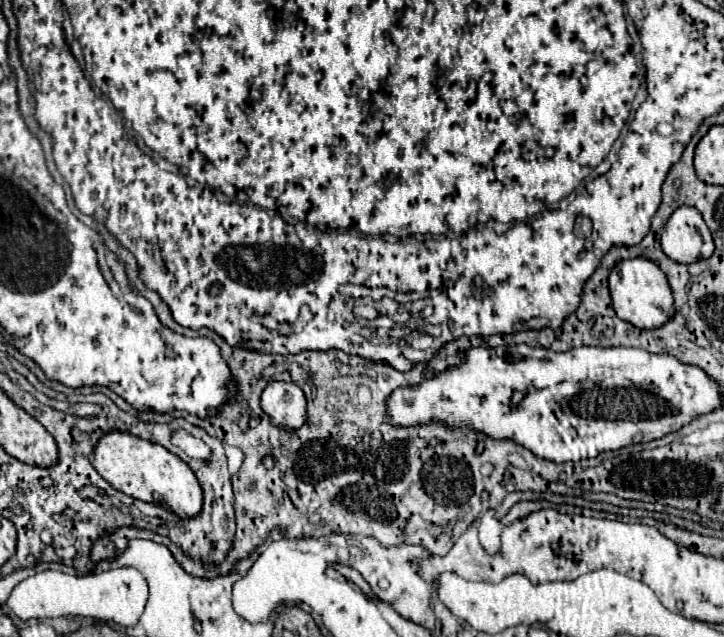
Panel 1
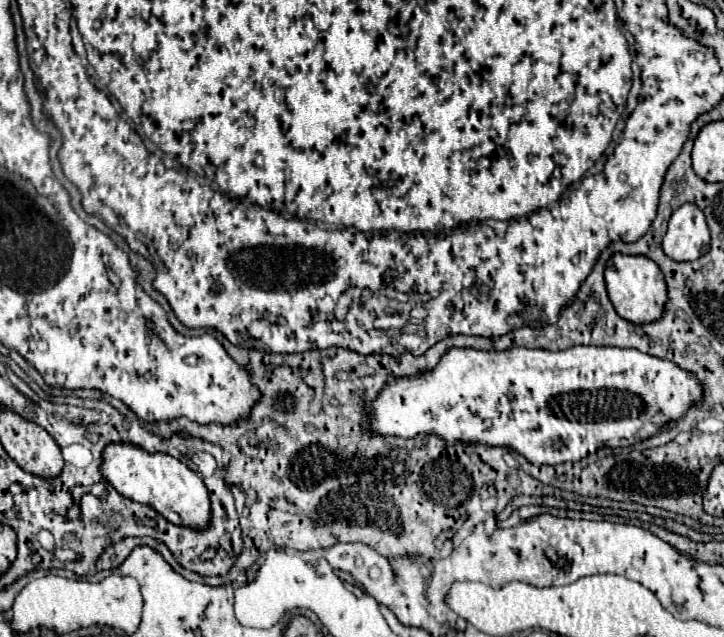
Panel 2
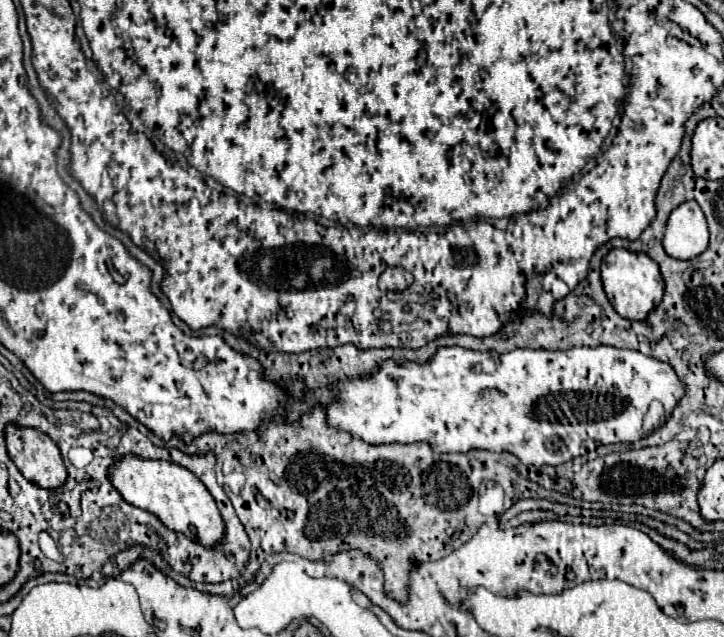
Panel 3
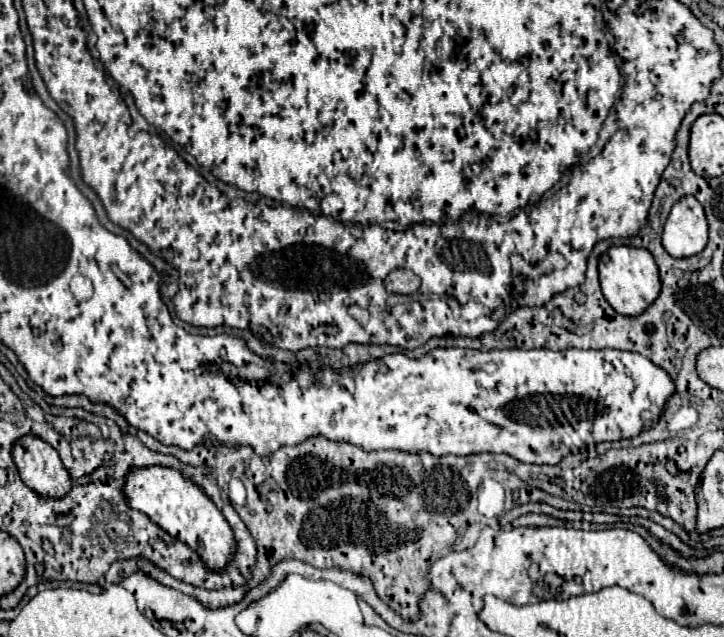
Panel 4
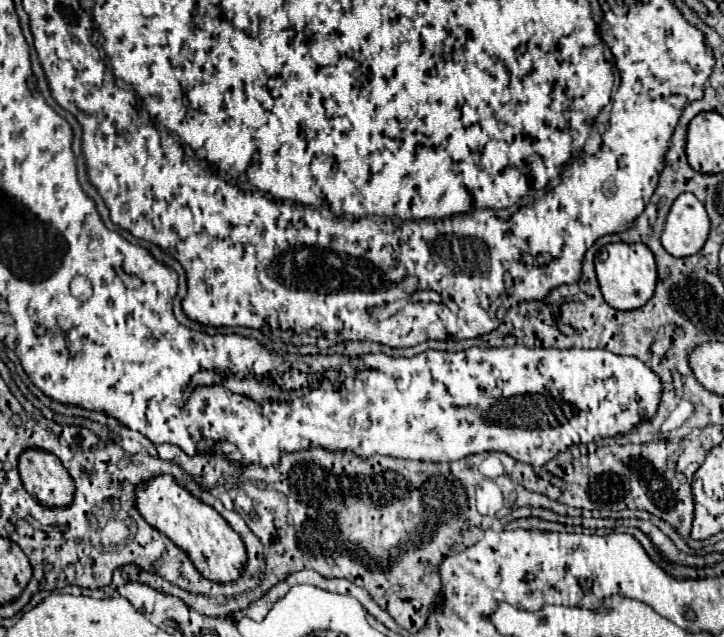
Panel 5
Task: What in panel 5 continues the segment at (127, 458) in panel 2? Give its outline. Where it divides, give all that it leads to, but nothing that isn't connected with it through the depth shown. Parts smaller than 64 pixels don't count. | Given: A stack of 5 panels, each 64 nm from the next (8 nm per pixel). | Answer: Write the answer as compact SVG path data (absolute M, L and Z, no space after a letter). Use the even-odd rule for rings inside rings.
M160 474L140 482L136 486L136 508L148 524L152 524L176 546L180 546L208 580L230 582L240 576L246 560L246 550L240 536L210 504L204 504L200 498L190 494L176 482L174 476Z

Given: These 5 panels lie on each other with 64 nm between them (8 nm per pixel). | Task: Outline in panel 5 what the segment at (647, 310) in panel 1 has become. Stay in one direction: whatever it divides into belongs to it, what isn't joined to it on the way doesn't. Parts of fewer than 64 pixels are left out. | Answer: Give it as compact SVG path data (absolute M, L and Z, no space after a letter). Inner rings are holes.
M624 242L608 244L606 252L608 252L608 260L596 262L596 274L598 274L604 300L620 312L642 308L654 296L656 282L658 282L654 254L646 244L624 244Z

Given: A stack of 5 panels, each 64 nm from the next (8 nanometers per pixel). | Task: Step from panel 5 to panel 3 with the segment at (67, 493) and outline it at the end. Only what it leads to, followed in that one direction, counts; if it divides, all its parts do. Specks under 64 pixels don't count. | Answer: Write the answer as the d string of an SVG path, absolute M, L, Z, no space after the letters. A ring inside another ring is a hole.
M10 422L4 430L4 436L6 436L6 448L8 448L12 462L18 466L18 470L28 480L40 484L42 488L58 488L60 484L64 484L64 480L68 476L66 466L64 466L58 446L54 444L54 440L48 434L44 434L36 428L26 428L26 426L18 426L18 424Z

